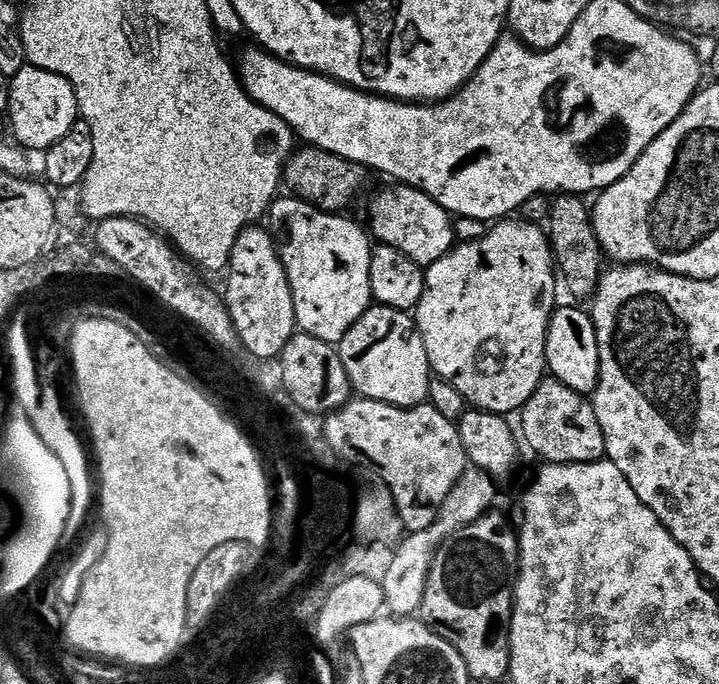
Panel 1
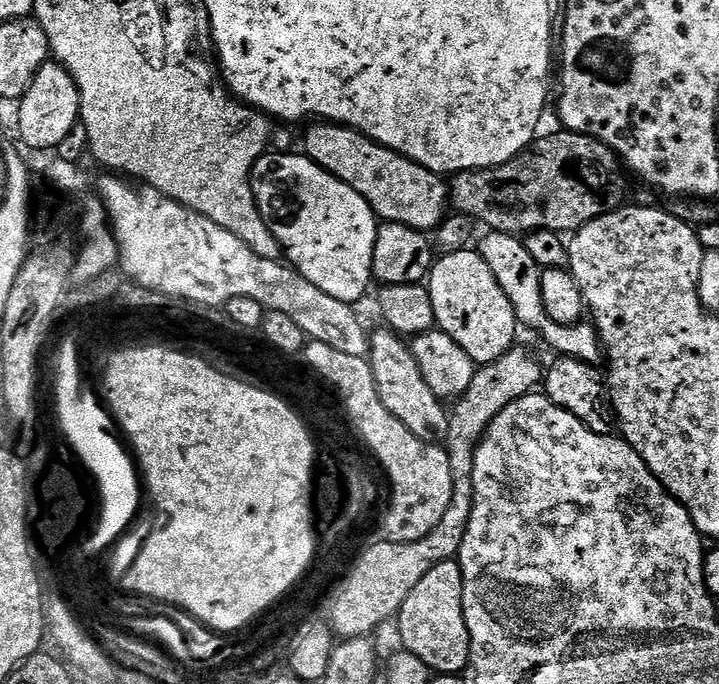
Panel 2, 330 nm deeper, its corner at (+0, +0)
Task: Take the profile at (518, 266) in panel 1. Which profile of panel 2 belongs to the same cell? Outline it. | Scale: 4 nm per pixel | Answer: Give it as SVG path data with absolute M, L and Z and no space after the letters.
M479 251L441 255L426 277L426 287L433 304L435 327L457 343L477 366L502 358L517 343L518 321L512 304L480 259Z

